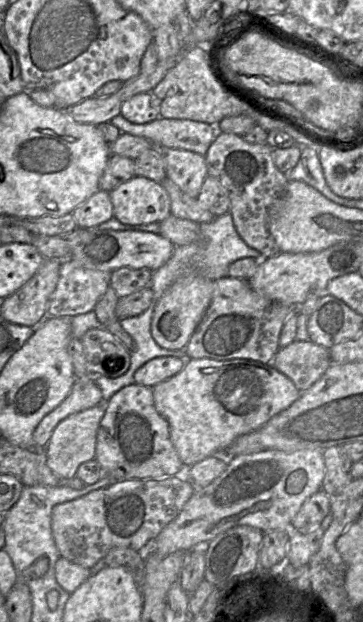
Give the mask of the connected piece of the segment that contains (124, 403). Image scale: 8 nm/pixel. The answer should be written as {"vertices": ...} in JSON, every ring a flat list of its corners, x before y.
{"vertices":[[131,384,120,389,106,402,106,411,97,430,95,460,104,475,114,481,173,477,186,471,171,441,169,424,154,406,152,387]]}

